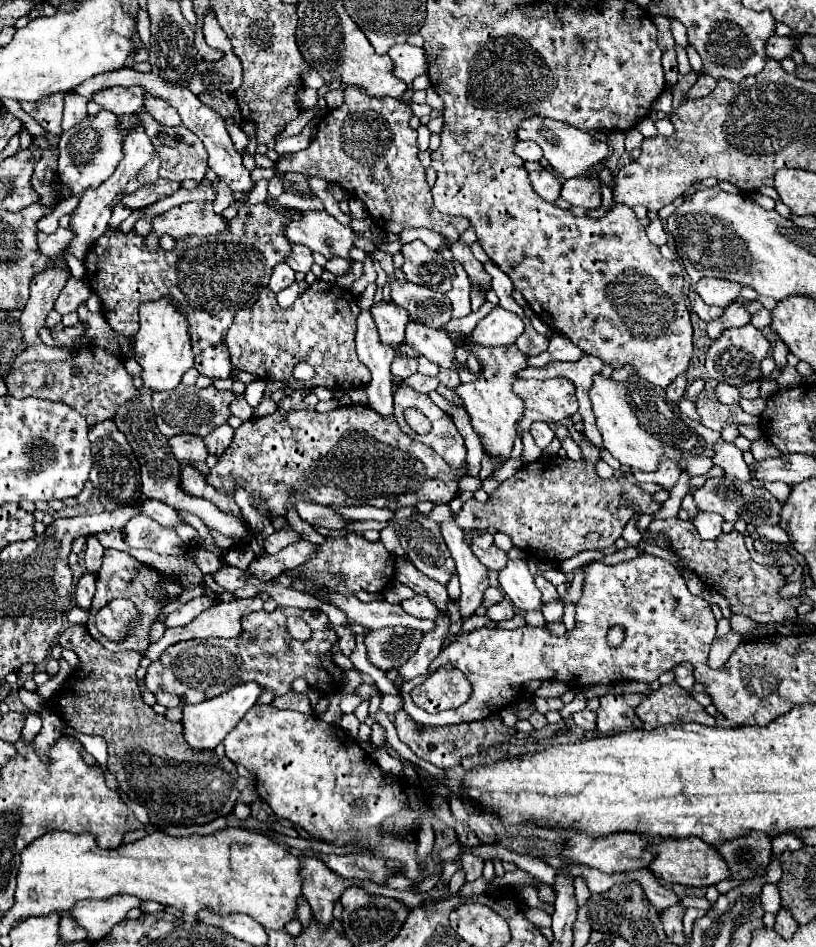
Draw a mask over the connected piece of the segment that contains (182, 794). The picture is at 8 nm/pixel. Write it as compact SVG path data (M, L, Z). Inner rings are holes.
M83 625L65 629L59 643L79 657L79 667L59 687L49 707L77 733L99 735L107 741L107 769L117 777L127 797L145 805L151 821L161 825L205 825L229 815L239 799L235 763L227 757L217 757L213 751L191 749L183 743L181 725L157 715L141 699L135 677L141 655L135 651L107 651L91 639Z

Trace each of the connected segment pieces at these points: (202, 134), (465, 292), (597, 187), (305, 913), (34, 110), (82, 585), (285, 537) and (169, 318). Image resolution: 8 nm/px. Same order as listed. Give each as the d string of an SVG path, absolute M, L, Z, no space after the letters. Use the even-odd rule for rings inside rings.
M123 67L123 69L115 71L115 73L105 73L105 75L101 73L101 75L95 75L95 77L83 81L81 85L77 85L77 87L73 89L73 93L81 95L81 97L91 97L95 91L101 91L101 89L107 89L107 87L115 87L115 85L121 85L121 87L141 85L141 87L143 87L147 93L151 93L153 97L159 97L159 99L167 101L169 105L173 105L173 107L177 109L177 113L181 115L183 125L185 125L187 129L191 129L191 131L203 141L203 145L205 145L205 149L207 149L207 155L209 155L209 159L207 159L209 167L211 167L233 191L241 191L241 193L245 193L245 195L251 193L251 189L255 187L255 183L251 181L249 171L247 171L247 169L243 167L243 163L241 163L241 153L233 147L233 141L231 141L229 131L227 131L227 127L225 127L225 121L223 121L211 107L203 105L197 95L193 95L189 89L175 87L175 85L163 81L161 77L153 75L153 73L139 73L139 71L127 69L127 67Z
M453 260L453 267L457 271L457 277L453 281L453 289L447 293L449 301L451 301L451 309L453 309L453 319L465 317L471 313L471 301L469 301L469 291L471 285L467 281L467 273L463 273L463 267L457 260Z
M597 163L589 169L585 177L567 179L563 183L561 197L571 205L577 205L583 209L597 209L601 205L601 181L599 181L601 169L603 169L603 163Z
M304 896L299 897L297 904L297 916L302 924L302 927L305 928L312 918L311 908Z
M53 93L51 97L43 97L41 101L27 103L21 101L21 109L29 113L43 129L61 135L61 113L63 113L63 93Z
M85 573L75 587L75 605L89 611L93 595L95 595L95 577L91 573Z
M275 531L273 535L269 535L269 537L265 537L263 541L265 541L265 553L267 555L273 555L273 553L279 553L281 549L285 549L287 545L291 545L295 539L301 539L299 537L299 533L295 533L295 531Z
M169 297L143 303L139 311L141 311L141 329L135 335L133 353L135 353L135 361L141 365L143 387L151 391L175 389L181 383L183 373L193 367L193 351L187 333L187 321L175 309Z

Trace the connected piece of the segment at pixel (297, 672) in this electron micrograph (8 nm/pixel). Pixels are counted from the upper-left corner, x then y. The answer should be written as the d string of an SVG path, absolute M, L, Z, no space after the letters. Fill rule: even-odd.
M277 607L267 613L256 611L241 619L242 633L231 639L185 641L167 647L167 651L147 667L145 687L163 707L183 707L207 701L235 685L255 681L263 689L271 689L275 697L291 691L291 683L299 677L321 693L341 691L345 673L333 661L333 645L339 641L333 629L327 629L327 615L309 609ZM297 615L311 627L311 639L297 641L287 631L287 617Z

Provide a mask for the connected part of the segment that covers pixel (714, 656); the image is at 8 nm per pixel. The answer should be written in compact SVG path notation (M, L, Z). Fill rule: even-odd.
M729 631L725 637L715 637L711 643L711 653L709 653L709 667L719 669L727 661L727 657L733 653L733 649L743 641L743 637L735 631Z

